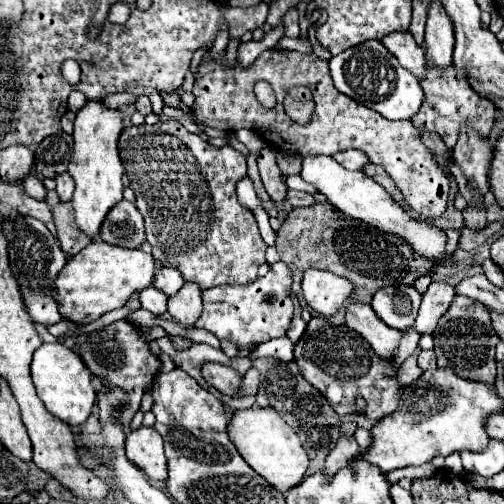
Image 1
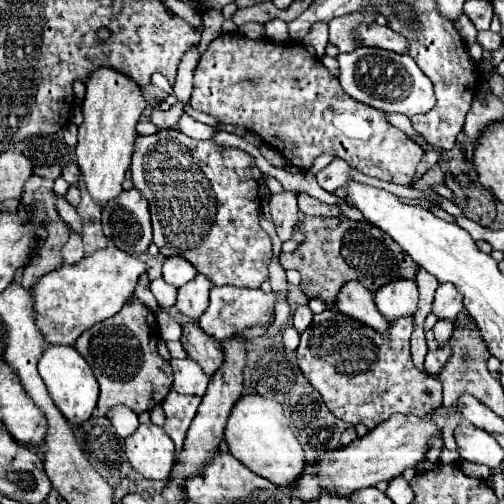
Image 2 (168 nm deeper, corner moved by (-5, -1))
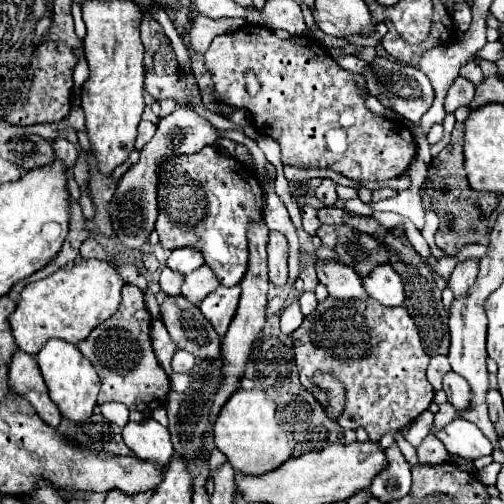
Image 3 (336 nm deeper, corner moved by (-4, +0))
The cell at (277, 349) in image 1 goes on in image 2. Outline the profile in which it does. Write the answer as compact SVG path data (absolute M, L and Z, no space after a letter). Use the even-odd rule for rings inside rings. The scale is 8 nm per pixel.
M287 326L283 330L283 344L287 350L295 350L297 344L299 344L299 332L293 328L293 326Z

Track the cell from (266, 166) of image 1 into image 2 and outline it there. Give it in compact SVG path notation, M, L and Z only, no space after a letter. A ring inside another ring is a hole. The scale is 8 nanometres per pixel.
M281 192L281 194L271 194L269 198L269 208L271 216L277 228L277 236L285 242L291 238L293 226L297 224L297 194L293 192Z

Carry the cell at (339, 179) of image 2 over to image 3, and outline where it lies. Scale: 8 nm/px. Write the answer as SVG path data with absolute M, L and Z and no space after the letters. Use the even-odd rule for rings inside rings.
M324 179L322 183L320 183L320 187L316 189L316 193L314 193L314 197L318 199L318 201L322 201L326 207L332 207L334 203L336 203L336 185L334 185L334 181L330 181L330 179Z

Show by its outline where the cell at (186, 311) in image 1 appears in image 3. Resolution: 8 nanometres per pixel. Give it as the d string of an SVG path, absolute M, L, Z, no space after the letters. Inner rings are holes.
M202 265L200 269L196 269L194 273L186 275L186 281L182 285L182 295L194 303L200 305L204 301L204 297L208 297L216 287L220 285L218 277L212 273L212 269L208 265Z

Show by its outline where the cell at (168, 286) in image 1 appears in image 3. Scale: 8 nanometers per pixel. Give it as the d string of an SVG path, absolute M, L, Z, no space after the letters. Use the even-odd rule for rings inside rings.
M180 247L180 249L174 249L166 261L166 265L182 275L186 273L192 273L196 271L200 265L204 265L204 257L198 249L192 249L192 247Z

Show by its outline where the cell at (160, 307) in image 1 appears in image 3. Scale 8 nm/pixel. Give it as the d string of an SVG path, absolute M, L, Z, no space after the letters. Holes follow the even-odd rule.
M168 267L162 269L160 273L160 287L166 295L180 295L180 287L184 283L184 275L182 273L176 273Z

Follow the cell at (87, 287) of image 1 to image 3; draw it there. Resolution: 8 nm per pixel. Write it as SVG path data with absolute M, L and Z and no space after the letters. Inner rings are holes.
M82 259L78 265L64 267L42 281L26 285L16 311L8 317L16 345L30 355L36 355L52 337L78 345L96 325L116 313L122 285L124 281L116 267L100 259Z

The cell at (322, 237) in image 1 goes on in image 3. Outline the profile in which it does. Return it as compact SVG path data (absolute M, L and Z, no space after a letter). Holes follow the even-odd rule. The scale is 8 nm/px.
M322 225L318 231L322 245L336 251L336 259L356 269L360 277L368 275L382 263L388 263L384 245L366 233L356 233L350 227Z

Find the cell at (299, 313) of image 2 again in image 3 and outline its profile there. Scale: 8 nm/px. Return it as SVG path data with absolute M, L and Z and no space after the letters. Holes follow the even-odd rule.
M304 291L302 295L300 295L300 305L302 305L302 313L304 315L308 315L308 313L312 313L314 309L316 309L316 295L314 295L314 291Z

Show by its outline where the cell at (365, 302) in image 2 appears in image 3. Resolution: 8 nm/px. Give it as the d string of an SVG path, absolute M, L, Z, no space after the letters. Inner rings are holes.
M316 259L314 261L318 281L328 287L328 293L336 299L368 299L362 279L348 265L340 265L334 259Z

